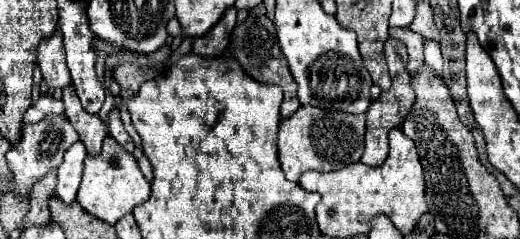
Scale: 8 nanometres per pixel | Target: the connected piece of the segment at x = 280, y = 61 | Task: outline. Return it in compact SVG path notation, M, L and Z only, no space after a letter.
M266 16L246 18L242 24L238 24L236 36L232 38L232 54L248 76L252 76L254 80L258 80L262 84L278 84L284 90L284 102L282 102L282 112L280 112L282 118L292 116L300 108L300 100L296 98L296 82L290 74L286 58L278 46L276 28L270 18L266 18Z

